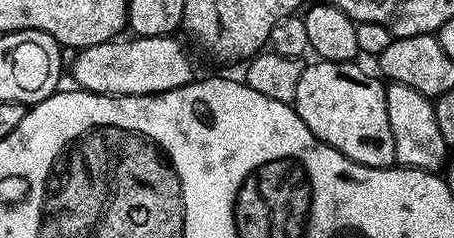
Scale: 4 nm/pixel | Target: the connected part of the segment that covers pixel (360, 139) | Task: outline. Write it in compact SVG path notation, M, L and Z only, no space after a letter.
M326 61L308 62L301 73L301 81L297 81L297 93L295 94L294 108L296 113L301 117L301 121L305 123L307 128L315 134L315 137L323 143L328 143L333 149L337 149L345 157L349 157L353 161L357 161L366 167L390 167L395 163L395 146L393 145L393 133L389 129L389 113L387 112L387 88L382 78L370 75L367 71L362 71L358 67L358 62L350 63L329 63Z

